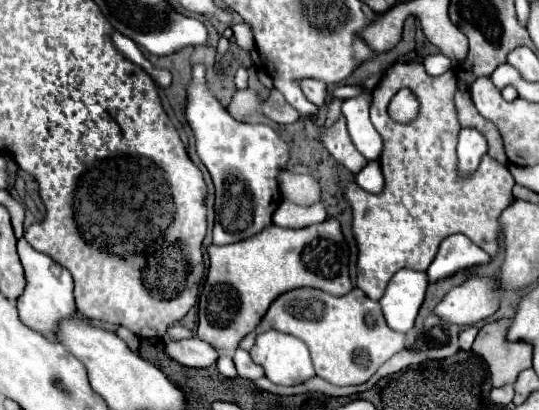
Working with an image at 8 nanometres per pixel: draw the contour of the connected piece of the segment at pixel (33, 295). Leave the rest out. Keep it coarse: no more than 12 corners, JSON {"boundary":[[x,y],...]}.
{"boundary":[[18,240],[20,320],[44,336],[74,312],[72,276]]}

